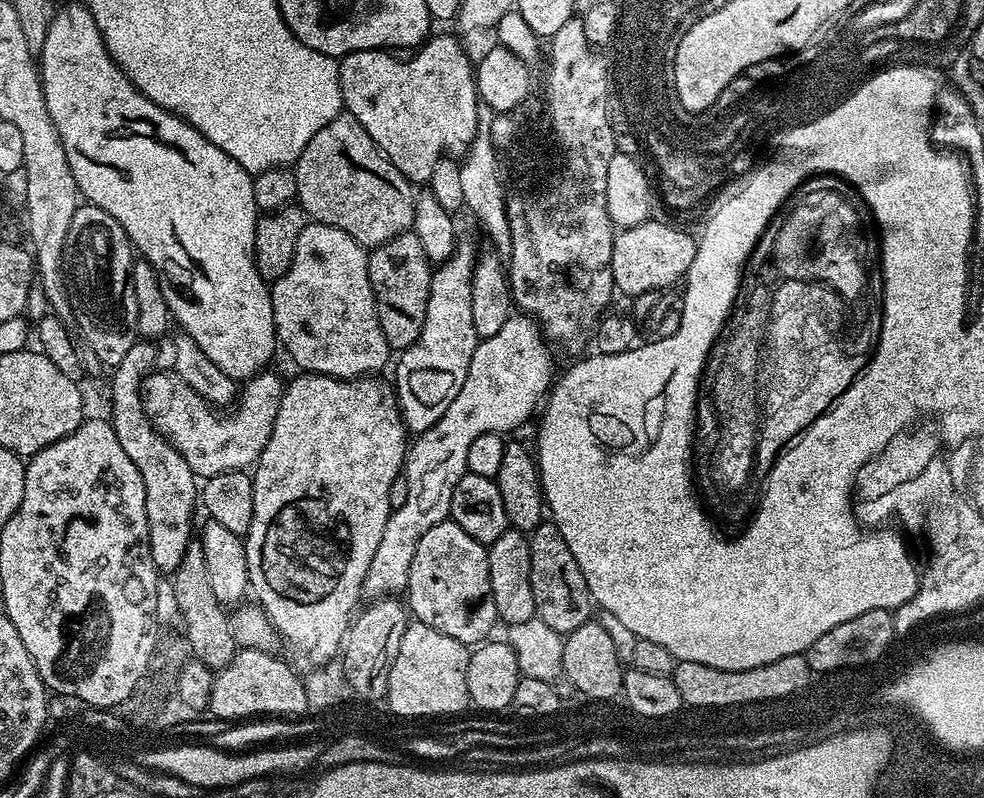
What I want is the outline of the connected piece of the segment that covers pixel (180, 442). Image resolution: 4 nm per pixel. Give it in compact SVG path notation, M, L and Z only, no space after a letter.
M153 370L144 377L142 395L144 409L152 425L186 458L190 470L198 478L222 474L226 471L248 470L260 459L262 450L272 433L278 406L282 402L286 384L272 373L259 372L243 385L235 401L233 416L219 416L217 409L204 399L175 370Z

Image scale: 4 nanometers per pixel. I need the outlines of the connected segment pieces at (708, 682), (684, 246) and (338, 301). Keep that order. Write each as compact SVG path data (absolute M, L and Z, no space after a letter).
M807 655L783 656L778 662L766 666L754 666L754 670L718 670L714 666L702 666L702 662L679 661L673 667L672 681L678 686L681 701L689 709L730 708L736 704L763 703L782 700L805 691L808 679L814 673L808 665Z
M649 218L643 224L615 233L612 241L612 283L615 291L633 298L647 292L660 292L671 284L679 285L694 262L697 237L672 224Z
M305 223L302 234L298 234L298 246L294 246L294 258L290 262L290 270L286 270L286 274L282 274L282 278L274 281L270 291L272 293L272 313L274 314L276 335L282 348L285 348L292 355L293 362L300 367L297 369L304 372L316 372L319 376L333 376L339 380L368 378L373 374L380 374L380 371L383 370L384 363L387 362L388 356L390 357L390 349L386 342L386 334L382 334L382 326L378 322L376 299L372 293L370 274L368 273L368 252L364 245L359 244L354 238L350 238L350 234L346 234L346 230L338 230L329 224Z

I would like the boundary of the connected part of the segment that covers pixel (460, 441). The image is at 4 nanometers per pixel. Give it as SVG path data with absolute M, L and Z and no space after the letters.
M513 314L498 334L490 334L490 338L477 343L470 358L470 370L466 370L466 382L454 394L454 402L446 406L446 414L430 430L419 433L411 441L402 469L406 478L406 506L395 508L388 517L386 530L382 530L382 542L378 542L374 562L366 570L362 589L365 597L392 598L407 589L410 562L414 562L414 550L418 550L422 534L430 526L449 519L454 486L458 486L458 478L468 471L470 442L478 434L509 434L522 427L531 418L536 403L538 408L545 399L554 378L552 356L547 347L539 324L523 314Z

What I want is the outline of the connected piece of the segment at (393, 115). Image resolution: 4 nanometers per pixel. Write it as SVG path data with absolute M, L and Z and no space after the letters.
M436 36L424 41L419 45L418 51L410 58L408 62L394 62L390 58L387 50L358 50L351 52L349 56L339 57L340 66L340 89L342 90L342 98L344 99L344 108L347 115L353 116L362 126L362 130L366 130L366 134L370 134L370 138L374 138L374 142L379 146L380 151L384 153L385 158L390 161L413 185L420 186L420 183L431 181L434 166L438 166L438 162L445 157L460 158L474 142L476 131L478 130L478 114L481 103L476 95L476 73L474 71L473 61L468 61L468 56L464 53L464 48L452 36Z

